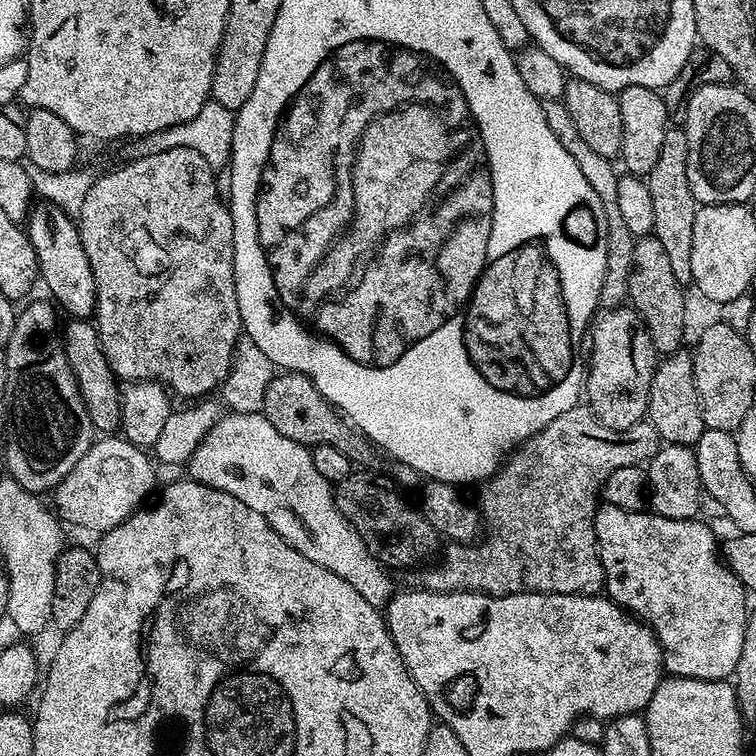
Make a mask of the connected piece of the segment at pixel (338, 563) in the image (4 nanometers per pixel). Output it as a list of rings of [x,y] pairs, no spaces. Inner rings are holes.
[[[229,411],[224,414],[214,427],[202,438],[200,445],[194,450],[186,463],[187,475],[200,484],[209,484],[211,488],[222,490],[226,494],[234,494],[238,502],[246,502],[250,510],[262,514],[270,527],[279,534],[298,554],[306,554],[310,562],[318,562],[318,566],[326,566],[338,578],[346,578],[370,606],[383,609],[394,595],[389,571],[380,563],[379,558],[368,549],[366,542],[346,522],[346,518],[338,510],[334,486],[314,466],[311,451],[298,442],[290,442],[286,434],[278,434],[274,426],[260,412],[238,413]]]

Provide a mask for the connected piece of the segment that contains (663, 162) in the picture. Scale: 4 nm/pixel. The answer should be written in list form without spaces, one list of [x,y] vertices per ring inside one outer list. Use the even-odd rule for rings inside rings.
[[[669,126],[666,138],[662,138],[662,147],[658,149],[658,162],[654,162],[654,170],[650,170],[646,177],[650,199],[654,205],[651,235],[656,236],[658,242],[694,242],[694,214],[698,205],[690,190],[687,165],[688,143],[683,127]]]

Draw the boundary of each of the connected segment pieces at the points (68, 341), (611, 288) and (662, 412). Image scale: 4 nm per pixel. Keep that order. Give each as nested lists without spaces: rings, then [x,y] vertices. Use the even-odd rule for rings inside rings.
[[[72,318],[62,328],[62,347],[68,359],[70,370],[78,382],[78,390],[82,394],[82,402],[86,406],[86,414],[90,414],[93,429],[100,434],[112,434],[120,426],[120,401],[118,399],[118,378],[110,370],[100,345],[100,336],[96,332],[95,323],[88,318]]]
[[[545,100],[543,106],[546,114],[546,126],[550,126],[554,138],[558,138],[558,142],[562,142],[562,146],[566,146],[566,150],[572,155],[574,162],[578,162],[578,170],[582,170],[582,178],[586,178],[586,182],[590,182],[594,194],[598,194],[604,207],[604,213],[608,219],[608,253],[606,254],[606,274],[600,291],[600,308],[604,310],[619,308],[628,300],[628,279],[630,278],[630,266],[634,262],[634,246],[637,237],[630,234],[622,214],[618,214],[620,176],[617,165],[613,161],[602,158],[602,154],[594,154],[594,150],[590,150],[590,146],[586,146],[582,134],[578,134],[578,130],[574,130],[574,122],[570,122],[570,114],[563,102]]]
[[[677,350],[665,355],[656,365],[650,382],[647,419],[656,428],[661,441],[667,444],[694,446],[705,430],[698,390],[694,386],[691,355]]]

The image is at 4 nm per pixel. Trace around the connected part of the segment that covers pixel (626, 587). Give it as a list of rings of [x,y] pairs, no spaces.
[[[601,503],[596,509],[596,545],[600,547],[600,561],[604,567],[604,588],[609,600],[620,605],[625,612],[641,619],[652,633],[656,635],[656,640],[660,644],[660,649],[664,655],[665,673],[674,676],[685,676],[695,680],[728,680],[733,675],[738,666],[738,654],[742,654],[742,638],[746,634],[746,622],[750,605],[744,601],[746,589],[741,584],[740,579],[735,576],[732,569],[722,559],[721,549],[716,549],[716,536],[708,528],[709,525],[703,519],[693,518],[691,520],[675,520],[674,518],[662,518],[651,510],[643,512],[627,512],[618,506],[610,506]]]

